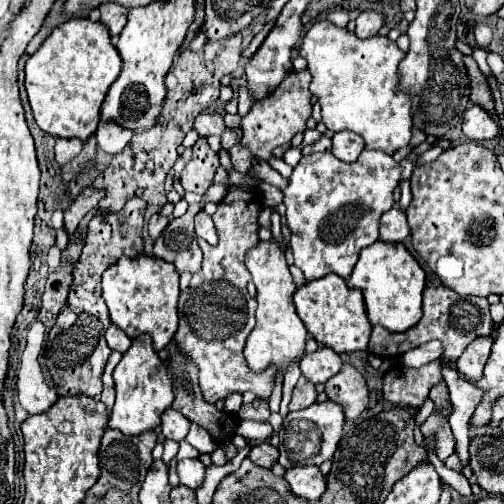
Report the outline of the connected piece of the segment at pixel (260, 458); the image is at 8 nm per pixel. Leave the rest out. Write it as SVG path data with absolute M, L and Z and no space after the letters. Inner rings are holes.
M263 442L263 444L257 444L251 448L249 458L261 468L271 468L279 458L279 450L275 446L271 446L269 442Z

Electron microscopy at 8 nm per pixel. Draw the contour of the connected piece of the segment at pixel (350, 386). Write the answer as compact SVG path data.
M349 362L343 364L341 372L325 384L325 392L333 398L333 402L345 408L347 420L355 420L365 410L369 400L369 388L363 372Z

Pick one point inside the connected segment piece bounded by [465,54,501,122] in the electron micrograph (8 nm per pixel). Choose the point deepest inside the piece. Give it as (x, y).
(481, 94)

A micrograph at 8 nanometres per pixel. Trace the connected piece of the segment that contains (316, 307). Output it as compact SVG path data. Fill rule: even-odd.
M327 274L319 280L311 280L303 284L295 292L295 308L299 318L303 320L309 334L323 346L331 346L337 354L343 352L355 352L365 350L369 336L371 336L371 324L367 322L365 314L365 302L361 290L353 290L345 284L343 278L337 274Z

